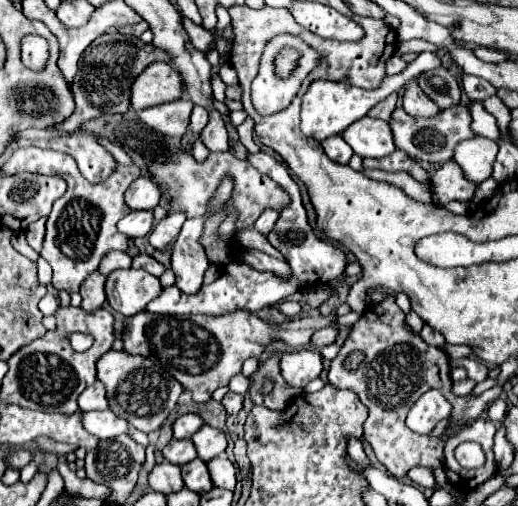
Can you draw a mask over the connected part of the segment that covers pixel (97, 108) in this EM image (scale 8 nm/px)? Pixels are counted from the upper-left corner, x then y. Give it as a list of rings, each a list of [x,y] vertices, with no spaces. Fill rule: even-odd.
[[[102,34],[98,36],[82,54],[80,58],[80,68],[78,68],[78,74],[74,76],[72,80],[72,94],[74,94],[74,100],[76,100],[76,110],[74,114],[64,122],[64,124],[58,124],[58,126],[52,126],[52,128],[62,128],[62,130],[68,130],[68,132],[76,132],[80,130],[80,126],[92,118],[98,118],[100,114],[124,114],[128,108],[130,108],[130,84],[136,80],[136,76],[146,68],[150,66],[152,62],[170,62],[170,54],[168,52],[162,52],[158,50],[154,44],[144,44],[140,38],[134,38],[134,36],[124,36],[124,34]]]

